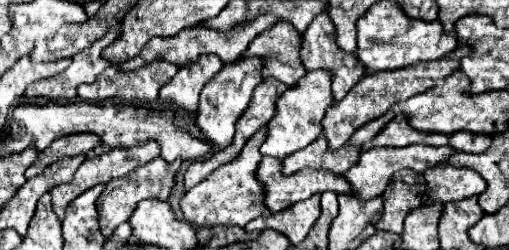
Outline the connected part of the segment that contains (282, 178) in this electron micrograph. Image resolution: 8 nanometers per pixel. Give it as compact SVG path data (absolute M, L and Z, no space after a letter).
M264 157L262 163L260 163L260 169L258 169L258 177L260 181L264 183L266 187L266 205L272 213L278 213L280 209L286 209L288 205L294 205L296 201L302 201L302 199L308 199L312 197L312 193L324 193L324 191L334 191L334 193L348 193L352 195L352 187L350 183L340 177L338 173L332 173L332 171L314 171L314 169L302 169L298 173L292 173L292 175L284 175L282 173L282 161L276 159L276 157Z

